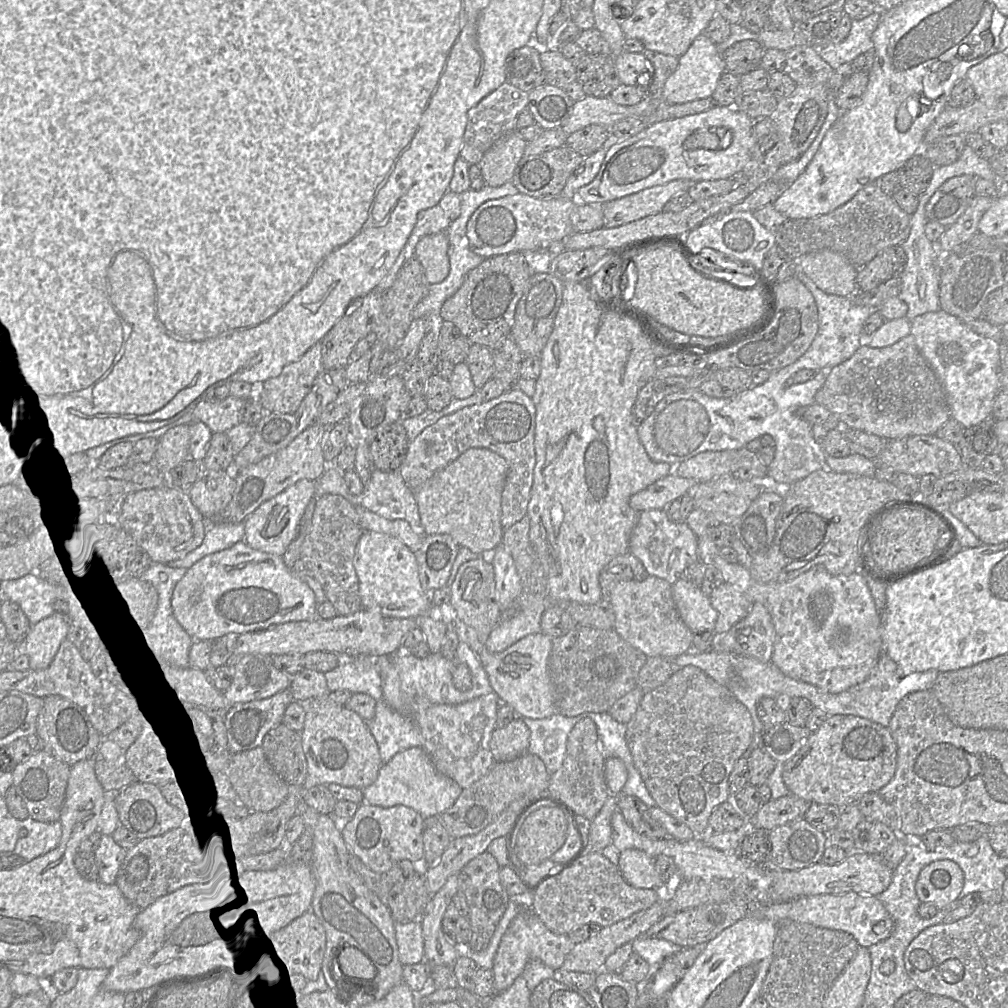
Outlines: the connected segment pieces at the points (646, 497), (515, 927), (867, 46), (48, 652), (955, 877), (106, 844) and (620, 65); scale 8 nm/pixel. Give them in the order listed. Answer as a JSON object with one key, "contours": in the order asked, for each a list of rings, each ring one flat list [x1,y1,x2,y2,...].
{"contours":[[[669,474,631,496,629,505,637,512,664,509,676,498,691,493,696,484,688,479]],[[521,908,503,935,493,962,493,995,507,990,522,975,531,960,540,960,553,970,562,967,565,957,574,947,567,934,555,934,529,908]],[[877,10,861,20,853,20,849,35,839,43,829,43,823,47,813,47,831,67,838,68,851,63,859,55,874,49,872,35,877,29,882,11]],[[54,611,30,627,18,644,18,653,29,657,30,669,47,668,53,661,62,641,67,638,70,623]],[[940,860,925,866,917,879,915,891,921,903,933,904,938,910,957,903,964,885,964,873,952,860]],[[102,834,100,845,94,854,99,869,99,881,115,884,127,850,119,846,111,835]],[[623,51,614,57,621,84,636,86,643,90,649,88,653,80,654,69,644,52]]]}

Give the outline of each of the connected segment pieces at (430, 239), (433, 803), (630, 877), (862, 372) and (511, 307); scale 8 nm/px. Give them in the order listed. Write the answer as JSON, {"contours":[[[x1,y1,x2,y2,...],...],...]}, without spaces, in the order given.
{"contours":[[[446,232,427,235,417,243,414,257,421,264,429,284,440,283,448,276,448,248]],[[412,747,397,753,383,764,376,781,363,789,364,802,389,808,396,805,408,806,423,818,439,816,458,799,462,788,456,781,441,773,422,747]],[[638,849,619,853,618,868,623,878,635,888,664,891,667,884,655,869,655,859]],[[911,334,888,347,859,347,849,359,827,371,826,380,815,394,814,401,835,414,844,428,873,434,888,441,908,436,934,435,951,419,943,385,918,350]],[[523,252,485,258,468,272,460,288,445,300,439,323,453,323,470,343,495,349,510,336,516,305,529,278,530,271]]]}

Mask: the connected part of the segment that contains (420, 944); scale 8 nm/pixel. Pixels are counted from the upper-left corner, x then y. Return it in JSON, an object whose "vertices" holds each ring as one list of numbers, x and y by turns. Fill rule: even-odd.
{"vertices":[[419,921,395,923,395,937,403,966,424,962,424,940]]}

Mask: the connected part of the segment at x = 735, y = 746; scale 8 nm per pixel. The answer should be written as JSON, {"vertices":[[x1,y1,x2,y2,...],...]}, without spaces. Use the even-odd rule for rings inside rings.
{"vertices":[[688,665,675,671,661,686,645,692,637,711,627,723,625,738,633,758,633,763,639,771,647,790,655,800,656,806,667,812,677,821,688,826,696,837,704,837,709,833,709,817,712,811,718,805,731,799,729,776,736,761,743,756,749,747,753,734,753,721,747,708,725,686,718,684,696,666]]}

